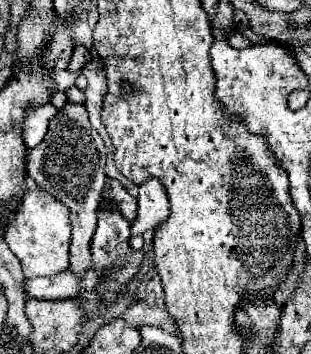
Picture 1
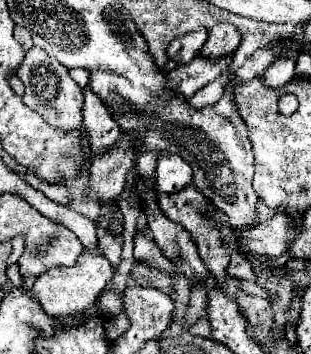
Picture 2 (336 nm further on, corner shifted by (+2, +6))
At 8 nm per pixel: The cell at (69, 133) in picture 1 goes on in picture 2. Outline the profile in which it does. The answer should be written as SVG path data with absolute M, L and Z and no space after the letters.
M32 46L26 52L26 58L18 70L18 78L26 86L26 92L24 92L26 106L36 110L44 120L64 130L70 130L82 124L82 92L84 90L70 78L68 68L62 66L58 60L48 58L48 54L42 48Z

